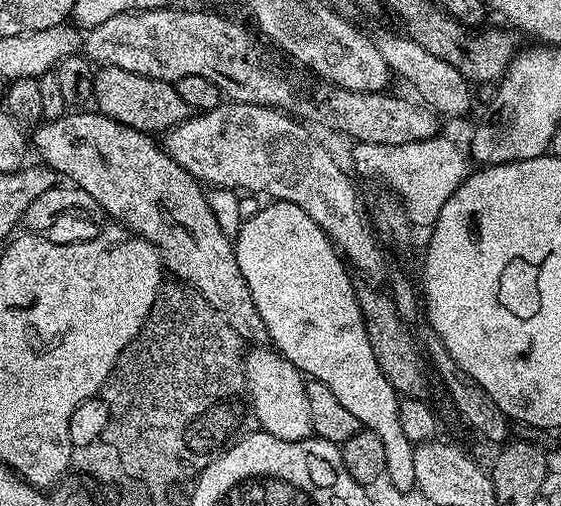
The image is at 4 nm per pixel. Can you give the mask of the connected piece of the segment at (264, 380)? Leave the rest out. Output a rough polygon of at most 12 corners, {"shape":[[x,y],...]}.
{"shape":[[276,349],[244,355],[253,415],[279,440],[313,434],[306,379]]}

